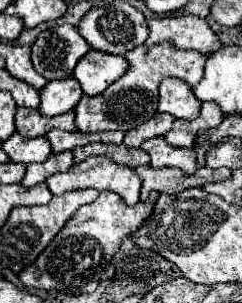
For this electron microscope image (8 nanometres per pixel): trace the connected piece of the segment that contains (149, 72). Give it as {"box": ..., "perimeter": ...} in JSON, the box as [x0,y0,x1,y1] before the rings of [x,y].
{"box":[74,41,208,133],"perimeter":[[[164,41],[152,47],[136,47],[126,53],[126,59],[130,63],[130,69],[122,79],[110,85],[102,95],[82,97],[78,101],[78,107],[74,107],[76,127],[80,131],[92,133],[92,131],[110,131],[110,129],[112,131],[136,129],[138,125],[142,125],[146,119],[150,119],[156,113],[160,81],[164,77],[178,77],[190,85],[196,85],[204,75],[204,63],[208,57],[198,51],[178,49],[172,43]]]}

